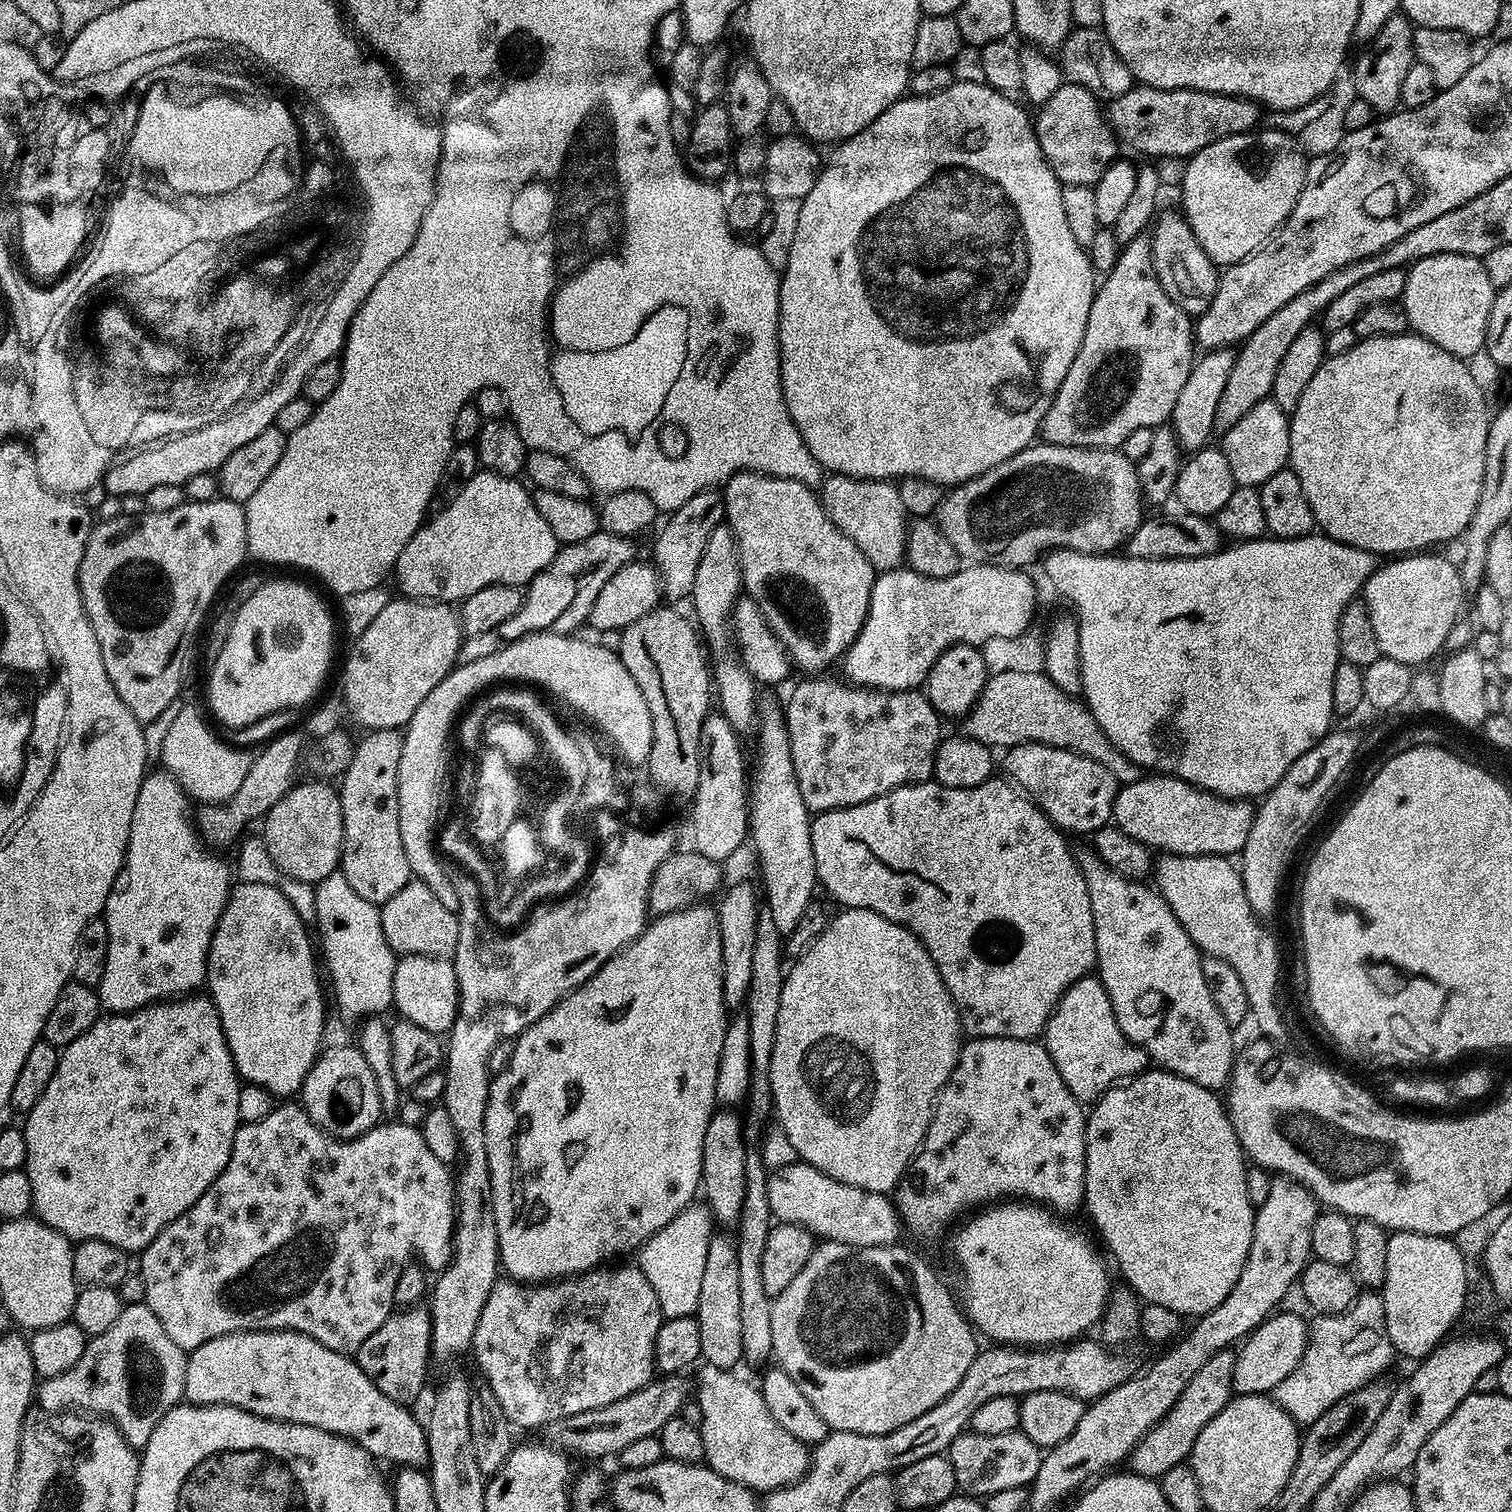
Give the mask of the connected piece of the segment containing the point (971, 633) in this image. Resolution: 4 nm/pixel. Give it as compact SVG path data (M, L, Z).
M978 563L961 567L950 578L930 578L907 566L879 573L872 587L862 630L842 657L843 679L853 686L879 688L882 692L916 690L927 681L928 671L936 659L952 644L981 646L990 638L1023 637L1032 628L1032 615L1036 612L1036 588L1028 574L1019 568Z

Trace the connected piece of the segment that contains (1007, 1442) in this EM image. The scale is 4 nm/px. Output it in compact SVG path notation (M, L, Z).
M966 1430L961 1436L954 1438L954 1442L948 1448L946 1455L954 1466L957 1489L973 1498L986 1498L998 1490L1010 1490L1011 1488L1031 1485L1032 1480L1038 1474L1042 1449L1034 1442L1030 1442L1030 1438L1026 1438L1019 1430L1006 1434L994 1434L993 1436L983 1436L980 1432Z

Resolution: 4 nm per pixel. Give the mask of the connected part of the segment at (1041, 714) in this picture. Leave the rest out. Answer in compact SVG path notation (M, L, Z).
M1043 671L989 675L978 702L963 717L962 724L963 735L993 750L1007 750L1019 744L1049 744L1082 754L1098 762L1098 766L1106 766L1121 785L1133 784L1142 778L1141 768L1108 741L1088 705L1058 690Z

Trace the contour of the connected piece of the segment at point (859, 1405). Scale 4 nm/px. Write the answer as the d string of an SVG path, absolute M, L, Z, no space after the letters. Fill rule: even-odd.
M820 1242L815 1245L802 1270L790 1281L790 1286L782 1290L772 1301L772 1313L770 1314L770 1327L774 1334L774 1346L772 1355L775 1363L798 1385L798 1390L810 1398L810 1406L822 1414L822 1418L828 1423L829 1429L834 1432L853 1432L854 1434L886 1434L890 1430L898 1430L906 1426L906 1422L914 1422L918 1414L926 1414L958 1382L962 1382L970 1362L974 1362L978 1351L977 1333L974 1331L969 1319L964 1315L957 1297L940 1281L940 1276L919 1256L908 1248L900 1248L899 1243L887 1244L886 1246L846 1246L831 1242Z

